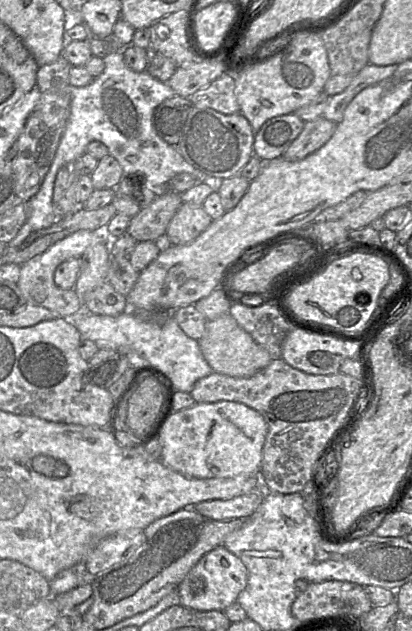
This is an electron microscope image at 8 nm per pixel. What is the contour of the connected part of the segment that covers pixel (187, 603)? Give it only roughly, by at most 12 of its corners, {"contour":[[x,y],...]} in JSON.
{"contour":[[224,546],[203,555],[179,584],[180,605],[224,611],[247,581]]}

